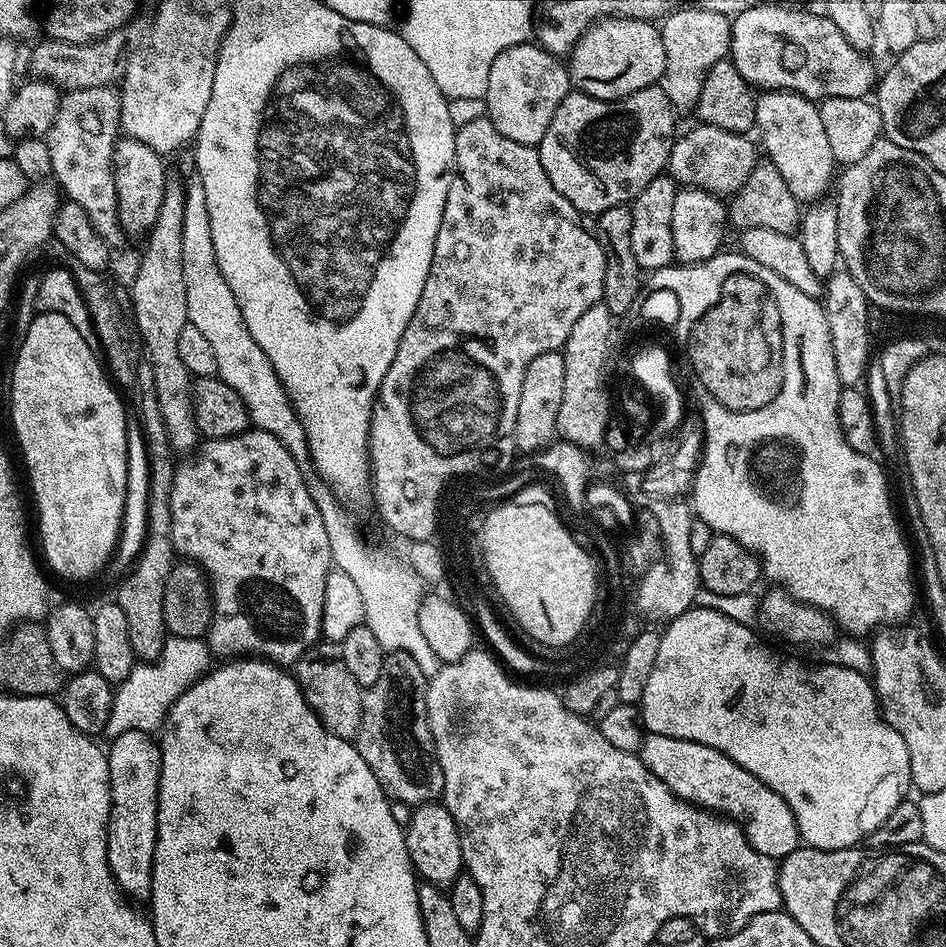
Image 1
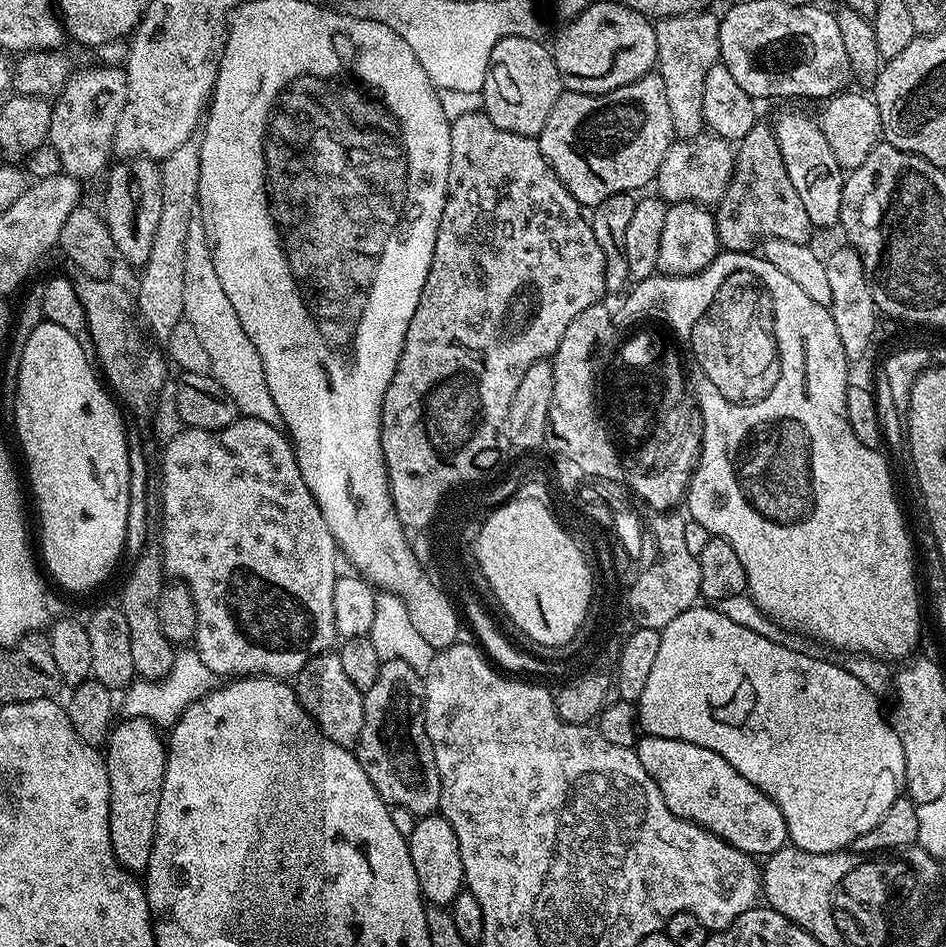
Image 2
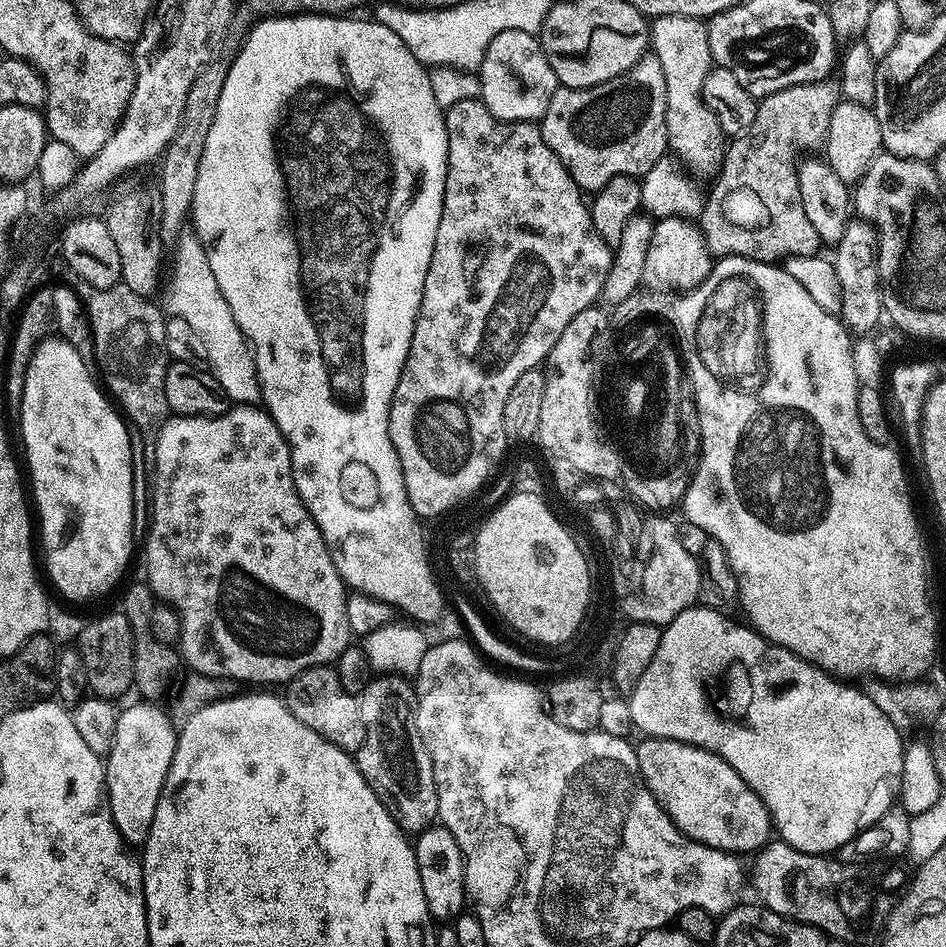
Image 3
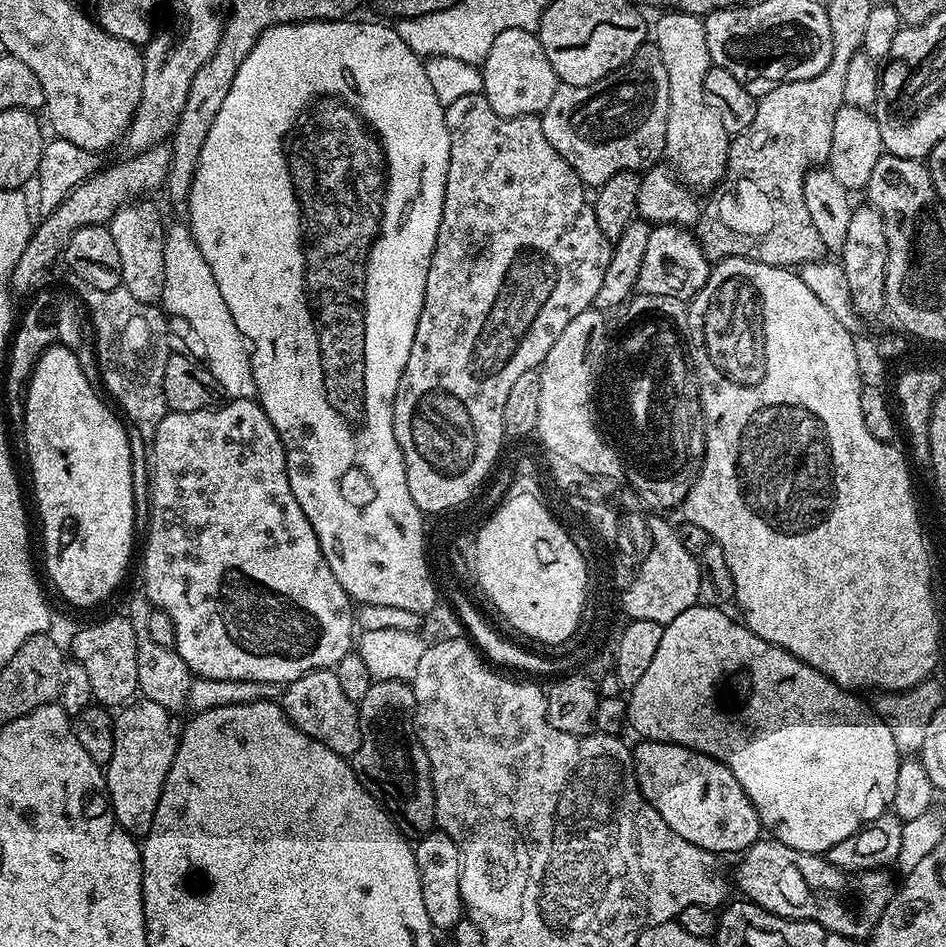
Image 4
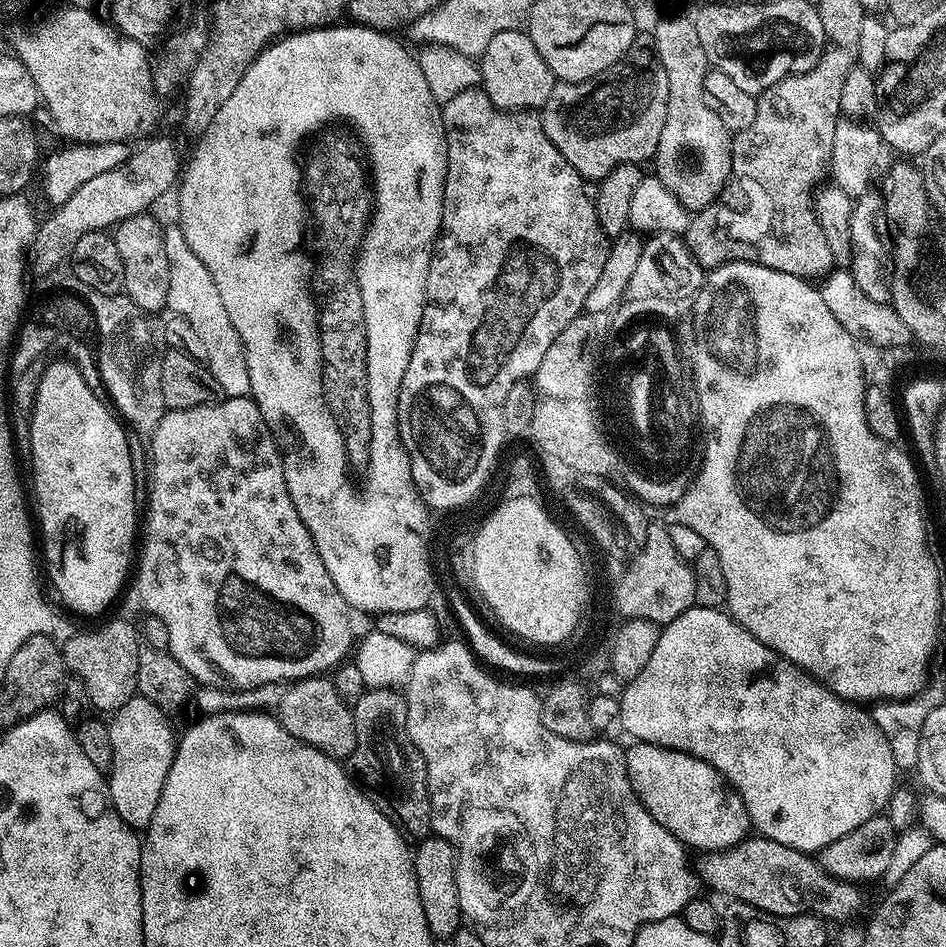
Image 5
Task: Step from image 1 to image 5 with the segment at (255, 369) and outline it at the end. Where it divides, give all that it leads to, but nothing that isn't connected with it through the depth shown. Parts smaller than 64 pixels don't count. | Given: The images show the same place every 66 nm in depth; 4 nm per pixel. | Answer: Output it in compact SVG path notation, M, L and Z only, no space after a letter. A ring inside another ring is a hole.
M165 223L164 241L166 242L166 258L170 258L170 294L168 308L175 315L186 318L192 329L198 333L202 341L203 359L207 368L221 387L225 397L246 396L250 393L250 370L246 370L244 343L238 338L238 330L234 330L234 322L230 322L230 314L226 314L226 305L218 295L218 286L214 278L210 278L210 270L202 266L202 261L190 246L186 246L186 238L182 234L179 223Z

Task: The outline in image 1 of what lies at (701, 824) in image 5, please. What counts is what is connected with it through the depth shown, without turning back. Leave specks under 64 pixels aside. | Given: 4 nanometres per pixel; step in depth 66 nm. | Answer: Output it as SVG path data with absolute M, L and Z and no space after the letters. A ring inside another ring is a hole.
M648 732L644 739L640 741L640 751L638 753L640 761L678 798L682 798L687 804L694 804L697 808L706 808L709 812L715 812L718 816L726 816L730 820L735 820L737 824L743 827L746 838L758 854L766 854L771 860L781 861L784 857L789 856L794 849L801 847L800 831L798 822L794 822L794 814L790 806L770 786L766 786L750 770L742 770L738 762L726 758L718 750L710 746L702 746L698 742L690 742L682 738L670 738L666 734L654 734Z

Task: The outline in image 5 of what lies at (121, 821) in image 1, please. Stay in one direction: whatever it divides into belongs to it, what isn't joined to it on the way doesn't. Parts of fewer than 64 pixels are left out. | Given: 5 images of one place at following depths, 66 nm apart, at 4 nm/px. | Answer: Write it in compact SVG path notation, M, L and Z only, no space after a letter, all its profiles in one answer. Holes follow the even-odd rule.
M142 695L130 698L107 721L110 730L110 746L114 746L112 771L107 773L108 799L112 808L131 828L147 829L158 798L162 798L162 786L166 786L166 774L176 757L177 733L172 733L169 713Z

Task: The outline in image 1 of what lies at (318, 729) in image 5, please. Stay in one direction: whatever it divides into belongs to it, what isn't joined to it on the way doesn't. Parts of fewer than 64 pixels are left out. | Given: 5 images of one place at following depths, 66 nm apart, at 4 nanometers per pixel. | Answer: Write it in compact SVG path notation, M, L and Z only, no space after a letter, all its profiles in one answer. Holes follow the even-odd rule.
M317 642L313 648L305 650L296 660L294 675L320 721L338 738L352 740L356 737L362 722L364 689L358 682L354 682L354 674L346 670L346 662L340 656L339 643Z

